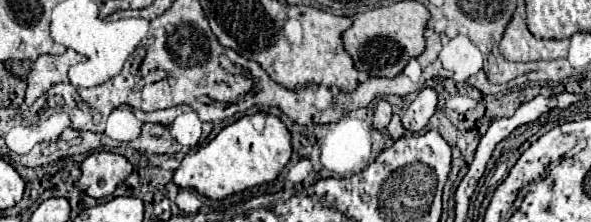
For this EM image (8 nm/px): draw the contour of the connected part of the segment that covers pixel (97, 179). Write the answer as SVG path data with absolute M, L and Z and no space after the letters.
M95 150L81 162L83 174L77 186L93 198L105 198L115 192L117 184L121 184L131 174L131 170L133 166L125 156Z

